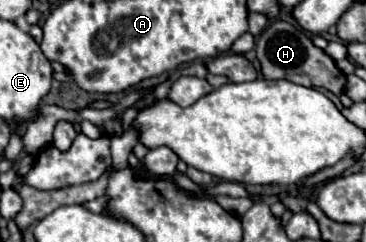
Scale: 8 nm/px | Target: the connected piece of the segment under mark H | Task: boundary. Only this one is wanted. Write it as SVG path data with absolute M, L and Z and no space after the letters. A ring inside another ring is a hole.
M283 19L271 21L269 27L265 27L263 33L259 35L255 49L265 79L287 79L305 87L325 87L335 95L343 93L345 75L339 71L335 61L323 49L313 45L309 33L301 29L297 23L289 23Z

